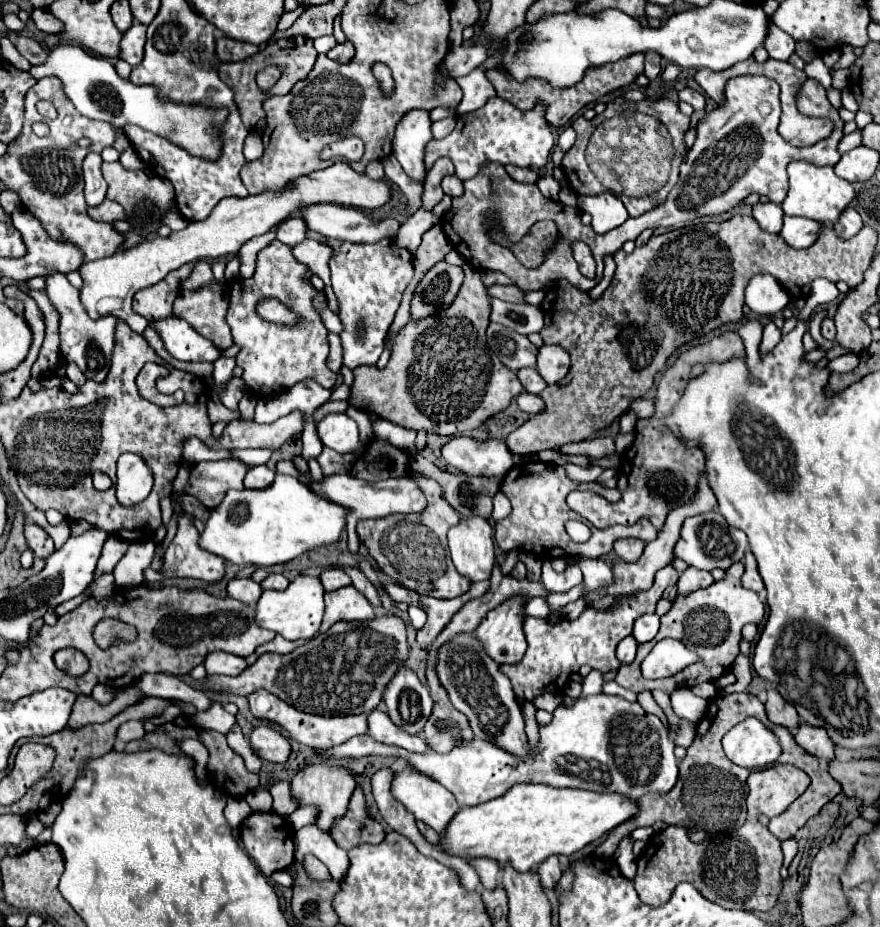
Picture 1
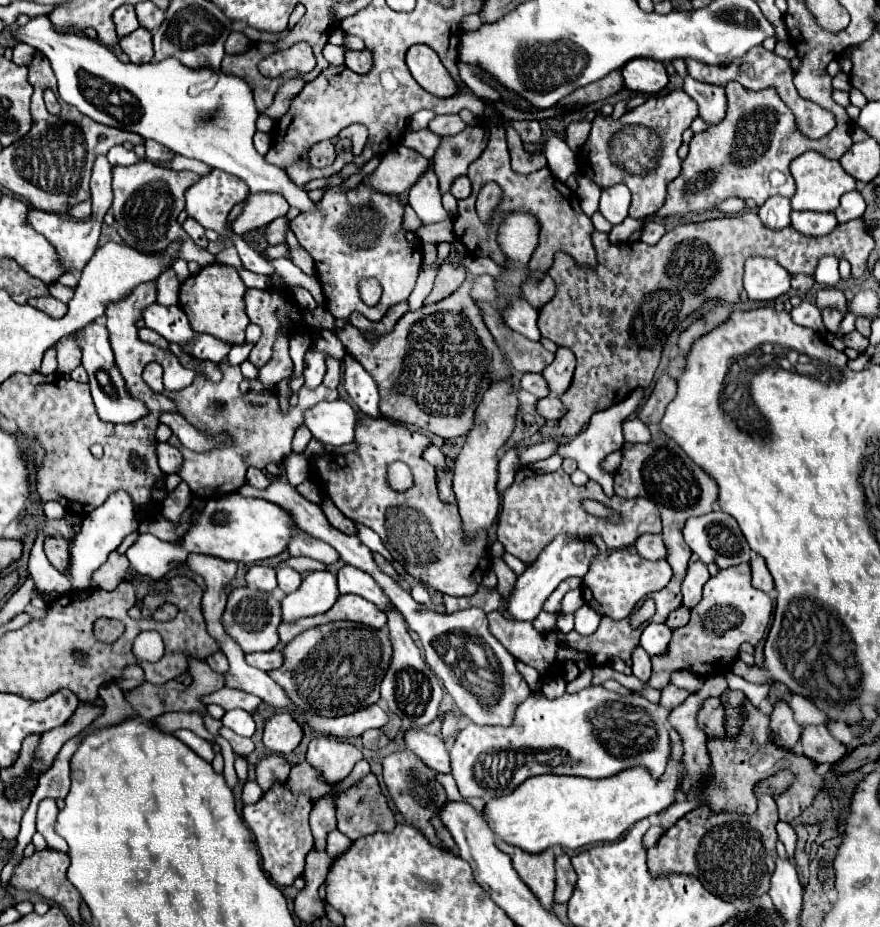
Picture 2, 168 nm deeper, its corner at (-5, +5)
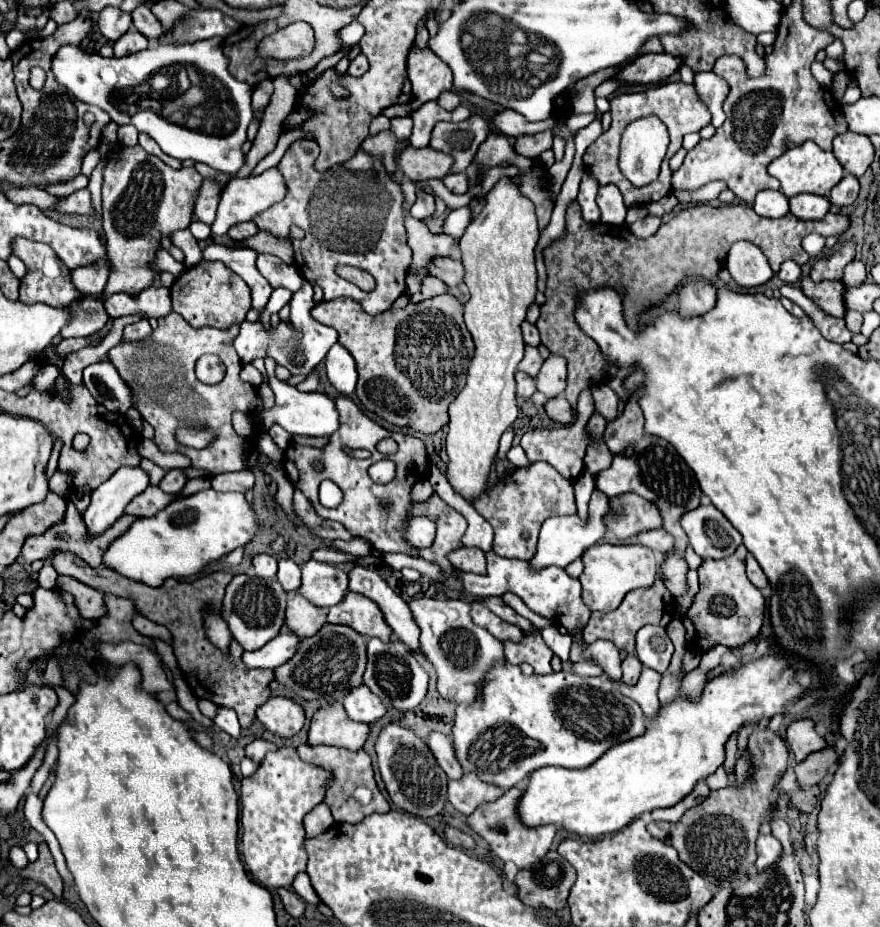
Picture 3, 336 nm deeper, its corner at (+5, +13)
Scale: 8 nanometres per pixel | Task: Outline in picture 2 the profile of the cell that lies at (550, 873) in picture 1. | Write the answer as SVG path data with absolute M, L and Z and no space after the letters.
M558 851L556 855L556 903L566 903L572 895L572 889L576 885L576 873L570 865L570 857L564 851Z

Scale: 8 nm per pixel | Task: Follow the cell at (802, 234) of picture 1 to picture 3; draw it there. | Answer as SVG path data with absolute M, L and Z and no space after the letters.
M802 193L798 197L790 199L790 211L804 221L818 221L830 211L830 201L828 197L818 197L818 195L808 195Z

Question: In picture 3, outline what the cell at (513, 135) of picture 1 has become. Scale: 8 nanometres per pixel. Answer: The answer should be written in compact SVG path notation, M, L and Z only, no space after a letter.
M392 117L390 123L392 123L390 129L398 137L398 141L410 137L410 133L412 133L412 119L410 117Z

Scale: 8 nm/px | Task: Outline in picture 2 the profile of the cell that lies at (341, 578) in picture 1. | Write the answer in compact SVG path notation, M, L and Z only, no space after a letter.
M344 565L338 571L338 591L340 593L352 593L352 595L360 595L368 601L372 601L378 609L386 609L390 607L390 599L384 595L384 591L376 585L376 581L372 577L368 577L368 573L352 567L352 565Z

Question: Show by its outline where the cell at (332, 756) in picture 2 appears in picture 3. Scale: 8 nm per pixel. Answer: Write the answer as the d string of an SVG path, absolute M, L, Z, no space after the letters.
M332 701L314 713L308 731L308 745L334 745L358 751L362 749L366 737L368 725L350 721L342 703Z

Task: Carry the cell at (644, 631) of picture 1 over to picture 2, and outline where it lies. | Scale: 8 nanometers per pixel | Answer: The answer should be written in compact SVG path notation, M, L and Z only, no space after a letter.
M648 623L646 629L642 631L640 637L640 645L650 653L650 655L658 655L666 649L670 641L670 629L664 623Z

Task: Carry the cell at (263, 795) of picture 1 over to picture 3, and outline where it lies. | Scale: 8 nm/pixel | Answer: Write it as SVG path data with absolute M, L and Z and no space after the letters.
M256 739L256 741L252 741L252 743L246 745L246 757L254 759L256 763L260 763L268 751L276 751L276 749L278 747L274 743L264 741L264 739Z

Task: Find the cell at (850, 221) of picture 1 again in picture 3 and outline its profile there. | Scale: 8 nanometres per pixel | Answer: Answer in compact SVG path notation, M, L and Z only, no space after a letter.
M844 175L844 179L832 187L830 203L836 207L852 205L858 197L858 179L854 175Z

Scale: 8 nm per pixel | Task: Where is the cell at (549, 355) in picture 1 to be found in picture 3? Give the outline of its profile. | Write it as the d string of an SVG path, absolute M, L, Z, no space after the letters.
M550 355L538 377L536 377L536 389L544 393L548 399L558 397L566 389L566 359L558 355Z

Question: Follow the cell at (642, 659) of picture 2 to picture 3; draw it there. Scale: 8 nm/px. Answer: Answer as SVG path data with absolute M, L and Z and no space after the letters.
M628 655L622 661L622 679L620 681L626 683L626 685L636 685L638 677L640 677L640 671L642 671L642 663L638 661L638 657Z

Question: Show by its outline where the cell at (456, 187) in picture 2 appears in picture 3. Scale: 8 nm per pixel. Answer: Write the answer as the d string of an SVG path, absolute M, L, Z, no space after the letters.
M462 171L462 173L450 173L450 175L446 175L442 181L444 181L444 185L446 185L452 193L466 193L468 187L470 187L470 177L468 177L466 171Z

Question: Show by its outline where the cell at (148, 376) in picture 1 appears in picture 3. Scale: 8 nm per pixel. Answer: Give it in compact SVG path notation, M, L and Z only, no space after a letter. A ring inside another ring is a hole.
M168 313L166 317L158 319L158 327L156 331L152 331L152 335L148 339L142 339L142 341L120 341L116 347L112 347L108 351L108 359L110 363L118 369L120 377L130 385L130 389L134 389L134 407L140 411L142 419L146 423L150 423L154 427L154 443L158 445L160 451L164 453L178 453L178 445L176 445L176 439L174 439L174 433L176 429L180 427L210 427L218 433L216 441L202 449L202 451L190 451L190 453L184 453L192 459L192 465L198 467L198 469L206 469L210 471L212 475L218 475L218 473L228 473L228 471L240 471L244 469L244 463L242 463L242 455L246 453L246 449L250 447L250 441L238 437L232 429L232 413L234 411L250 411L250 403L252 399L256 397L256 389L250 385L250 383L244 383L240 379L240 369L242 369L242 361L240 357L236 355L234 347L232 347L232 339L238 335L238 329L240 325L234 323L230 329L214 329L214 327L200 327L200 329L194 329L190 327L178 313ZM206 353L214 353L222 359L222 363L226 365L226 377L216 383L216 385L206 385L206 383L200 383L194 375L194 365L196 361L206 355Z

